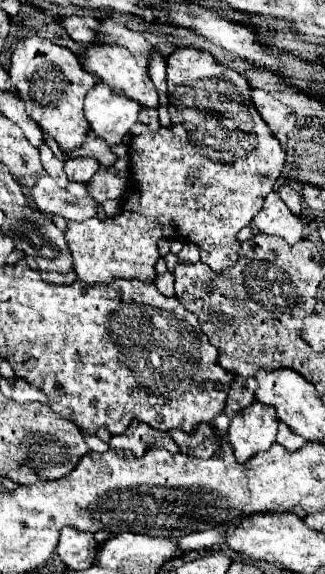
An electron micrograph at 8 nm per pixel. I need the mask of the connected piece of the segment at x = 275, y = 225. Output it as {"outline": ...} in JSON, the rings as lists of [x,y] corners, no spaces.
{"outline":[[[270,192],[264,200],[262,210],[254,216],[254,226],[260,232],[274,234],[284,238],[288,244],[296,244],[304,238],[304,224],[302,220],[288,210],[282,198],[276,192]]]}

